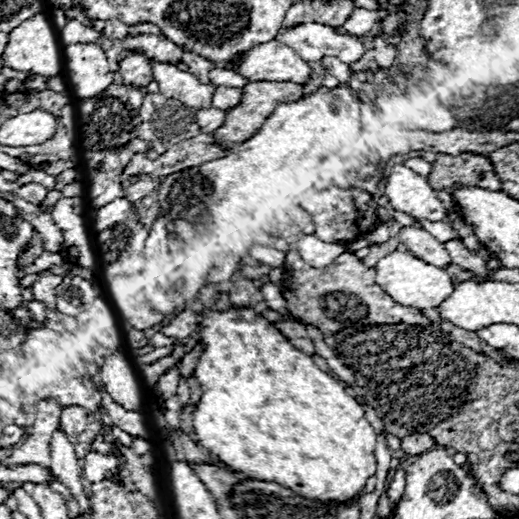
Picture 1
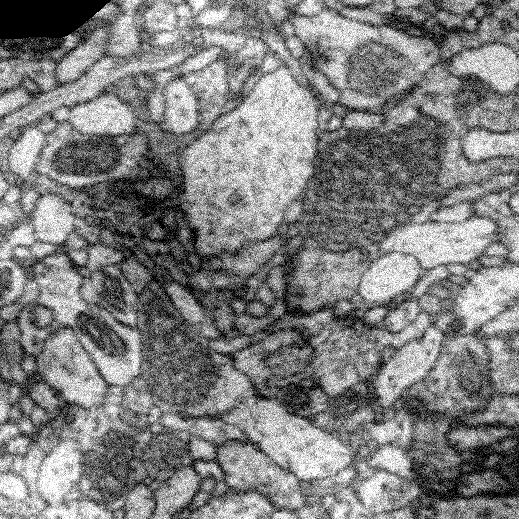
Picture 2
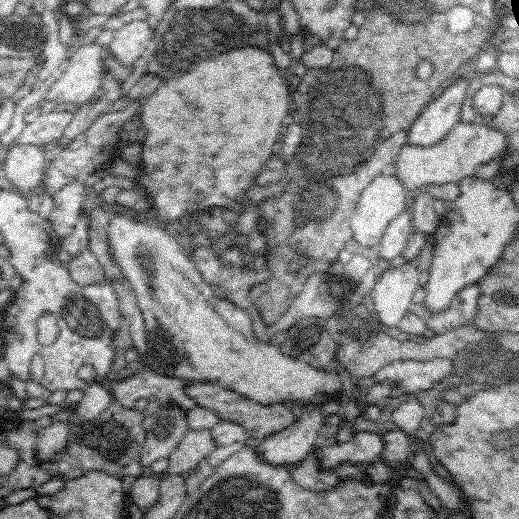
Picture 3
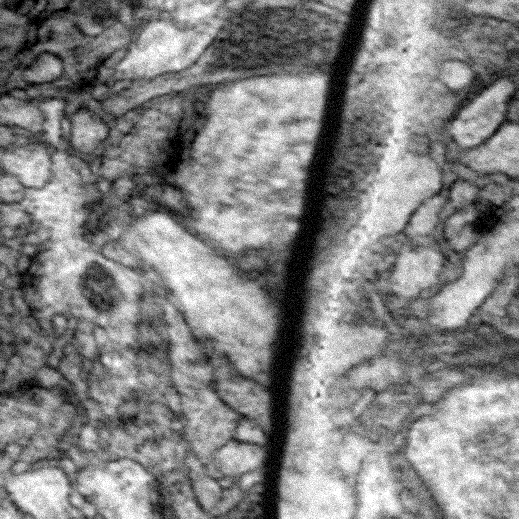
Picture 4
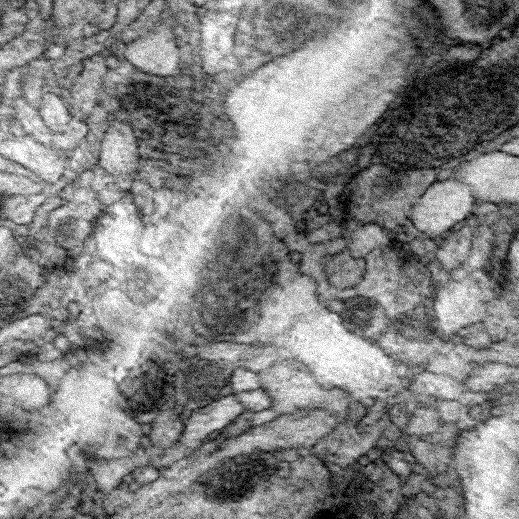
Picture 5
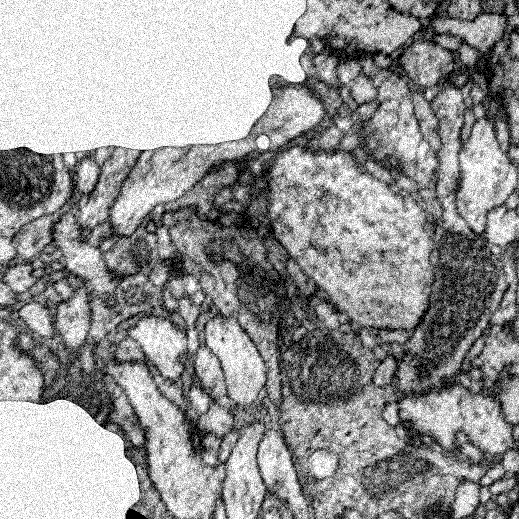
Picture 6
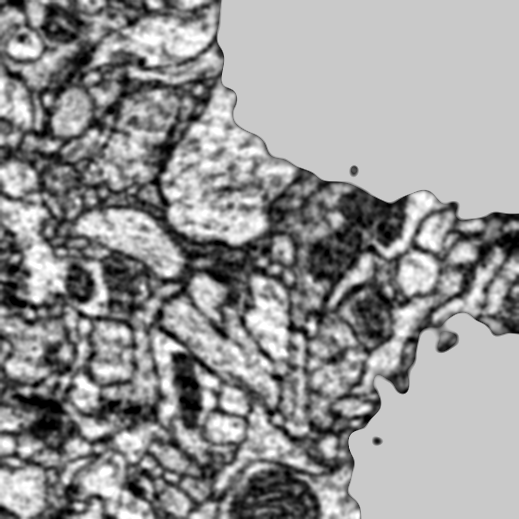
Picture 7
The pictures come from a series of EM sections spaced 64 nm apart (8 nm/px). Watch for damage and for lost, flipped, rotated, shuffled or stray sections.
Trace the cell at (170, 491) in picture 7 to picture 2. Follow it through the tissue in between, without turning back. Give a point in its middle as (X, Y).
(140, 507)

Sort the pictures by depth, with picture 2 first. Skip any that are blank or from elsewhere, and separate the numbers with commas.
2, 5, 1, 3, 6, 4, 7

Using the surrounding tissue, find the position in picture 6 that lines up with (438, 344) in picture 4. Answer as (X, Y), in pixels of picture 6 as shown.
(94, 356)

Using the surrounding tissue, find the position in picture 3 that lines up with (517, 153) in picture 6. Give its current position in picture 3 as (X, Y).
(63, 55)

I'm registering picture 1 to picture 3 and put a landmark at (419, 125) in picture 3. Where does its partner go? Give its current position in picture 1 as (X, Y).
(493, 343)

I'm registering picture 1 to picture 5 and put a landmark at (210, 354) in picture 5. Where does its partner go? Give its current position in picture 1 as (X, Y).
(177, 155)

